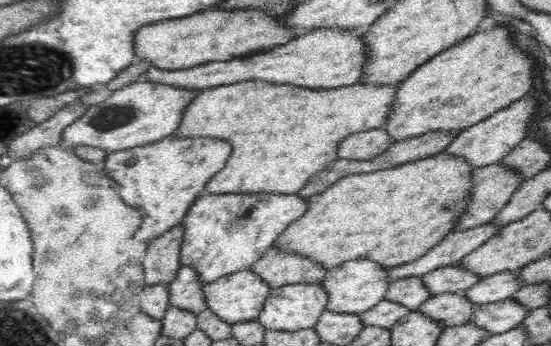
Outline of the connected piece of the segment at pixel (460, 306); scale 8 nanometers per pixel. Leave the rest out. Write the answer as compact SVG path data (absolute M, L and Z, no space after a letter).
M456 291L453 293L432 295L432 298L428 298L424 304L420 304L416 310L412 311L420 311L420 313L434 319L434 321L438 321L438 323L442 323L442 325L446 327L453 327L468 322L468 318L470 318L478 308L479 305L470 301L468 297L464 297L463 292Z

